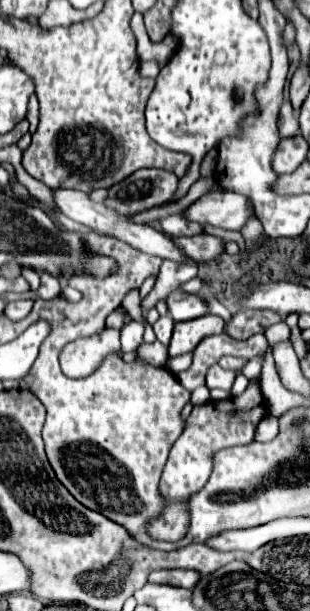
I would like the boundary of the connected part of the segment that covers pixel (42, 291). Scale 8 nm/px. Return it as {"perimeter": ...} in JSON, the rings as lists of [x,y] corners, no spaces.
{"perimeter":[[[42,272],[40,274],[41,283],[37,291],[29,291],[28,293],[23,293],[23,299],[36,300],[38,297],[44,300],[51,300],[60,293],[60,283],[57,278],[51,276],[47,272]]]}

